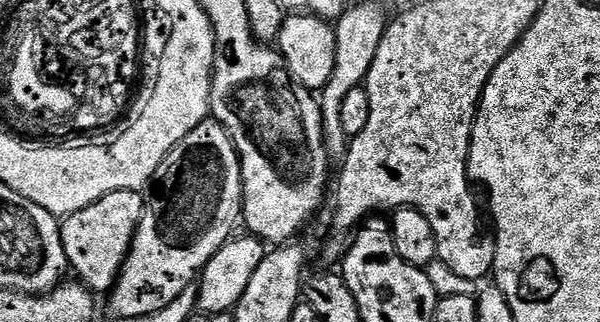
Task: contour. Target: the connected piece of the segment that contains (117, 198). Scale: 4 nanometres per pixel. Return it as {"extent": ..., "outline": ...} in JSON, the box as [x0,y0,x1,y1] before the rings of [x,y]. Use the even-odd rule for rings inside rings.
{"extent":[61,189,147,294],"outline":[[[133,189],[112,191],[112,195],[104,195],[104,199],[84,207],[84,211],[76,211],[61,222],[67,262],[95,294],[109,294],[118,274],[122,272],[122,264],[130,254],[130,245],[134,242],[142,214],[146,211],[147,202],[144,197],[142,201],[142,196],[141,192]]]}

